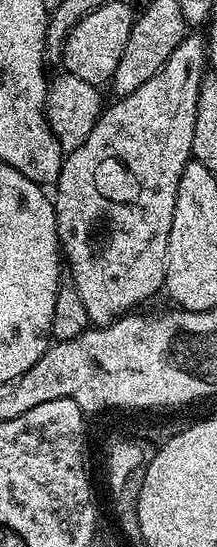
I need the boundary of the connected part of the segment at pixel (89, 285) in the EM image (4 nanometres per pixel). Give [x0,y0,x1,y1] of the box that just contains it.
[54,69,194,327]

